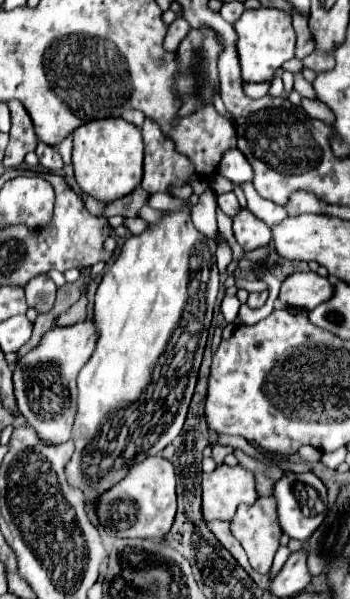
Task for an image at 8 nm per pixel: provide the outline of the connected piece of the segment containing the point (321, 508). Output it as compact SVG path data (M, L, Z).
M291 473L291 477L283 477L273 491L277 499L277 513L283 533L287 533L293 539L305 541L309 539L315 529L323 523L327 517L327 487L315 473Z

